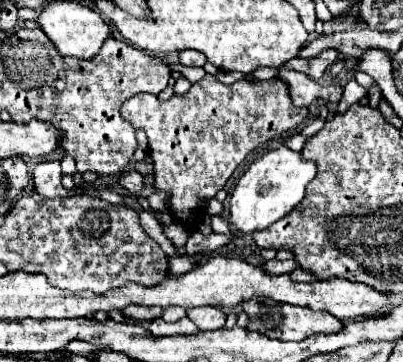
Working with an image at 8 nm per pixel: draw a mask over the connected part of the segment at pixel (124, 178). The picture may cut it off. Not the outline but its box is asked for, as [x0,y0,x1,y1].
[119,168,143,196]

